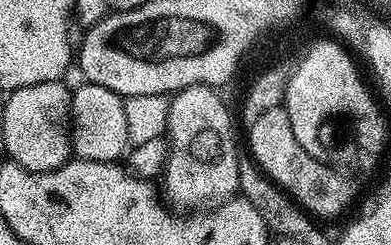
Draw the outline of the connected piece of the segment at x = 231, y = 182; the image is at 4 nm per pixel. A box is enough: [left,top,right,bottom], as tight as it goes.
[164,85,240,211]

